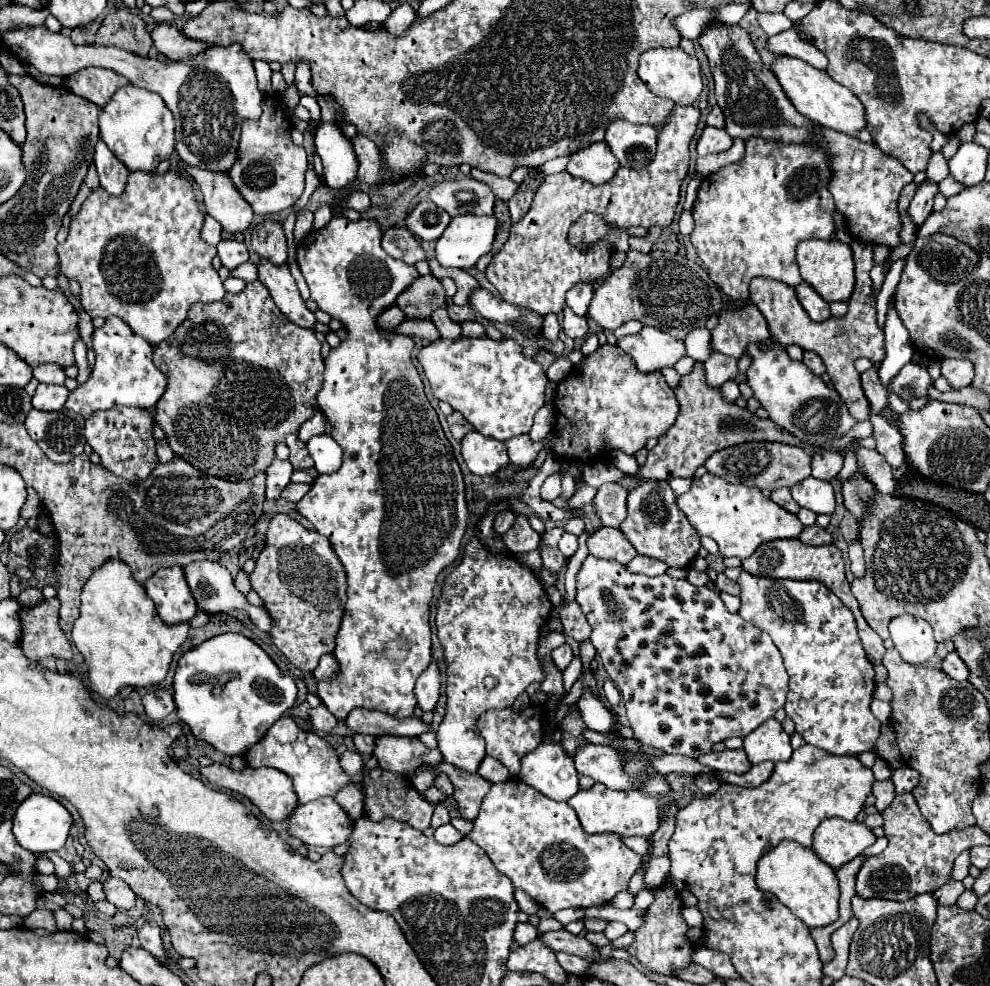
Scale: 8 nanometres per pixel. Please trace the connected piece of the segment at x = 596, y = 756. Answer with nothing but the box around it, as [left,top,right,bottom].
[574,744,642,790]

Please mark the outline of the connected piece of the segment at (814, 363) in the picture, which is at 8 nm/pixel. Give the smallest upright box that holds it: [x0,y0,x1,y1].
[802,352,826,376]

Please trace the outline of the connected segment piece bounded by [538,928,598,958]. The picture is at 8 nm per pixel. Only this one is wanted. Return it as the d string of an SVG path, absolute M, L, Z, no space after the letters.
M564 928L542 932L542 934L538 934L538 938L540 938L548 948L552 948L554 952L576 954L576 956L580 956L580 958L586 958L586 956L598 958L596 946L592 946L584 936L574 936L574 934L570 934L568 930L564 930Z

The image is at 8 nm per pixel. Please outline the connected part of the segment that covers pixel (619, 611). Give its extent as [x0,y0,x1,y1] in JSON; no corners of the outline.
[576,556,788,758]

